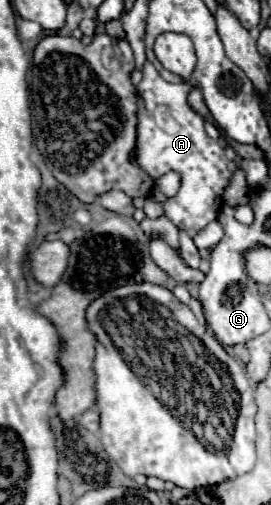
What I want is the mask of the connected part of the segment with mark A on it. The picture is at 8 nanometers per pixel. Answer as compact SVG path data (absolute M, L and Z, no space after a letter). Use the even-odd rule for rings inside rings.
M147 61L143 67L143 79L137 85L139 97L143 105L137 112L137 141L133 149L133 163L141 167L147 175L157 179L167 171L181 173L181 189L175 197L163 203L165 217L169 217L181 231L189 237L195 237L201 229L205 229L213 219L217 219L221 209L221 195L229 185L229 179L237 165L225 157L223 147L207 137L203 129L203 119L187 105L189 91L183 91L179 99L175 99L175 83L167 83L161 79L157 69ZM171 91L171 103L163 99Z

